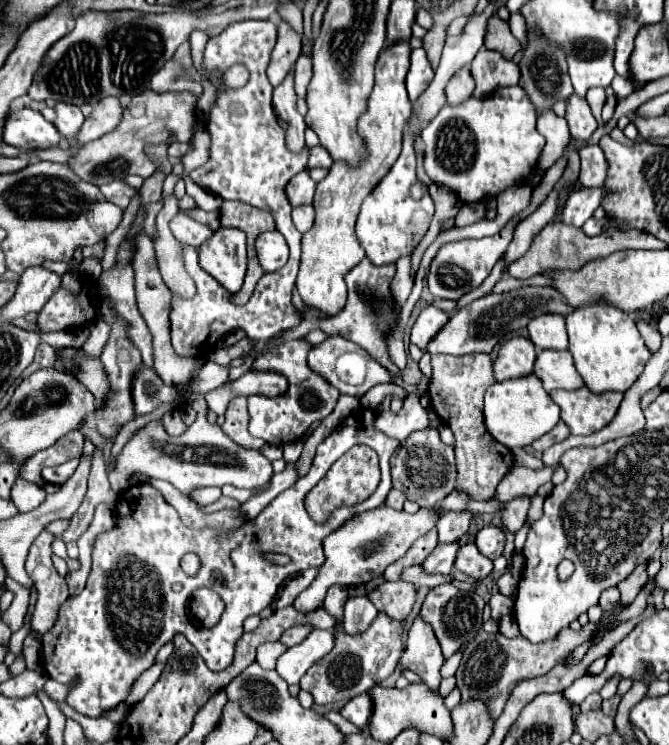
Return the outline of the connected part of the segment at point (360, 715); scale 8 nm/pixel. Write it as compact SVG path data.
M358 695L354 699L350 699L342 709L340 709L340 715L344 719L348 719L350 723L354 723L356 727L366 727L368 719L370 719L370 713L372 713L372 701L368 695Z

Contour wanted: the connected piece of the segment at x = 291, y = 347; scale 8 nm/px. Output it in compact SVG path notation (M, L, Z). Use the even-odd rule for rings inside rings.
M292 339L254 359L250 367L252 371L274 371L288 379L288 391L284 395L278 395L274 399L268 399L264 395L248 397L248 413L250 413L248 429L254 437L260 437L272 445L286 445L294 439L300 439L314 423L326 419L334 411L340 391L336 391L336 387L332 387L322 375L316 375L316 371L308 367L306 357L312 347L314 345L306 339Z

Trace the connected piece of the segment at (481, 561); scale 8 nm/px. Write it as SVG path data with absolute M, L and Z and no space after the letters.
M464 543L460 547L454 567L474 579L484 579L492 573L492 561L484 559L484 555L480 555L480 551L474 543Z

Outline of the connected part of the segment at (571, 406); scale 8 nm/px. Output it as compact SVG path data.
M588 387L576 391L552 391L552 399L560 407L560 419L570 427L572 435L590 435L606 427L622 401L622 393L592 393Z

